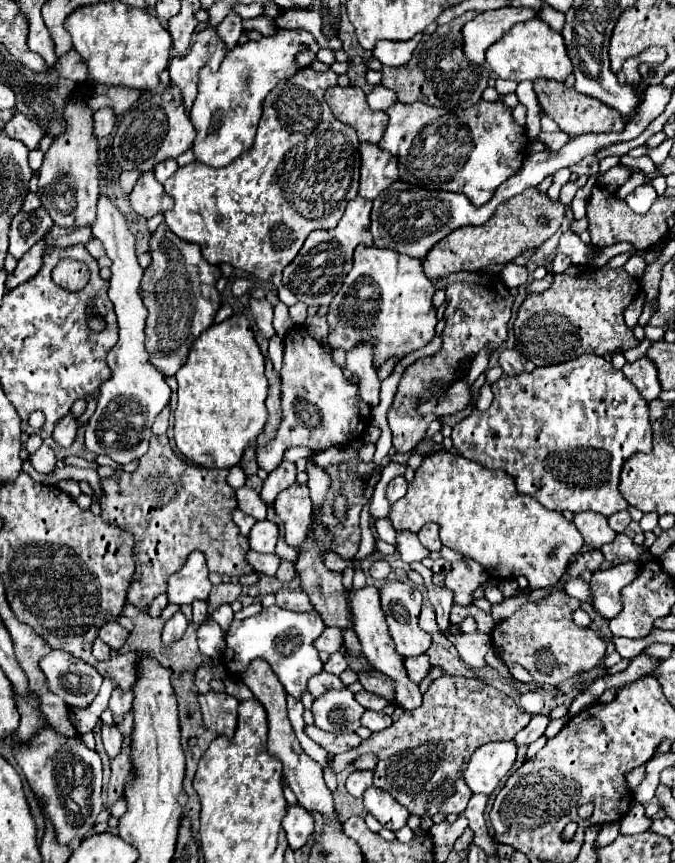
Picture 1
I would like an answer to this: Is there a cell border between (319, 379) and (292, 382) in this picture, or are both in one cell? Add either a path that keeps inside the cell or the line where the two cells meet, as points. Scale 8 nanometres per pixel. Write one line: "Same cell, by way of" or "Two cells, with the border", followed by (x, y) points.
Same cell, by way of (305, 374)

